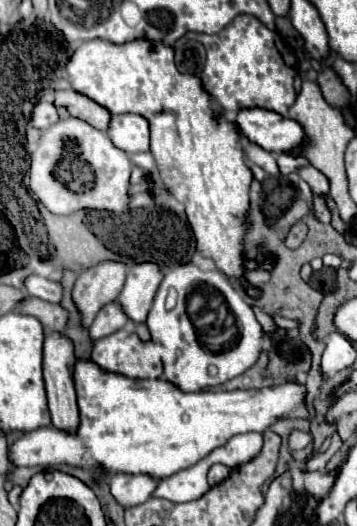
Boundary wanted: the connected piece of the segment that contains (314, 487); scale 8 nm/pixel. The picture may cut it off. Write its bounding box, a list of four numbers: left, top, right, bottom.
[305,472,335,500]

